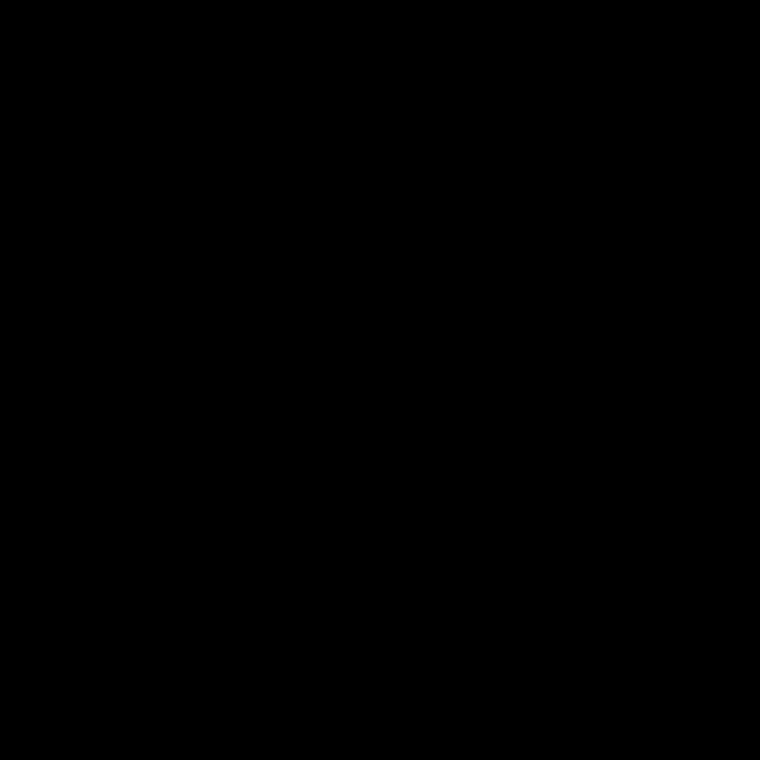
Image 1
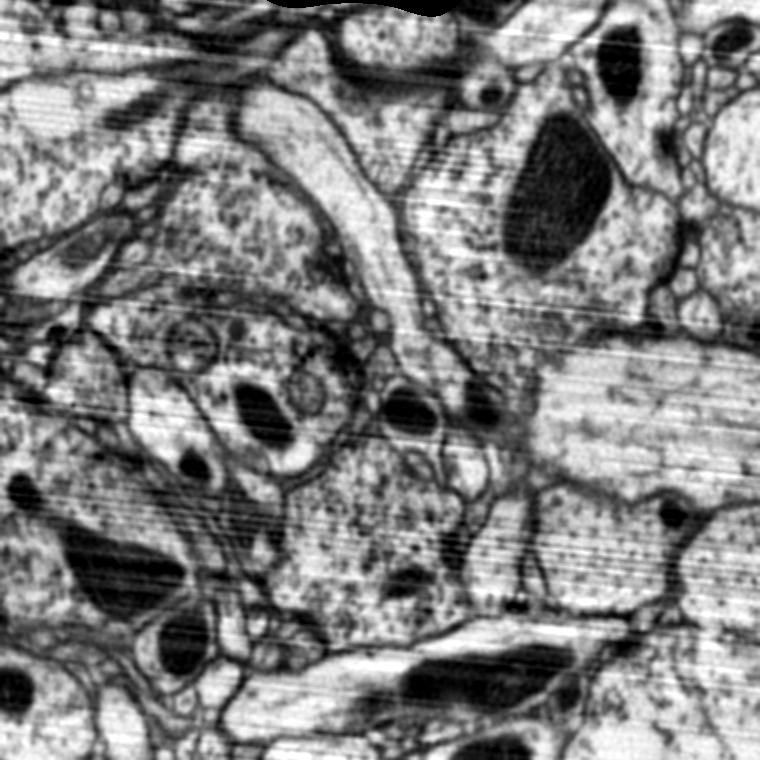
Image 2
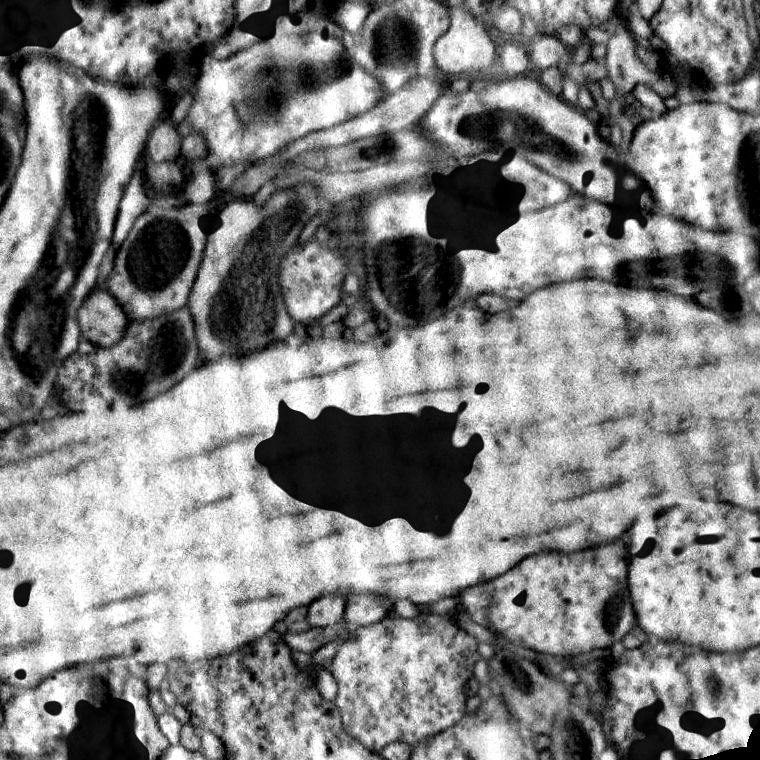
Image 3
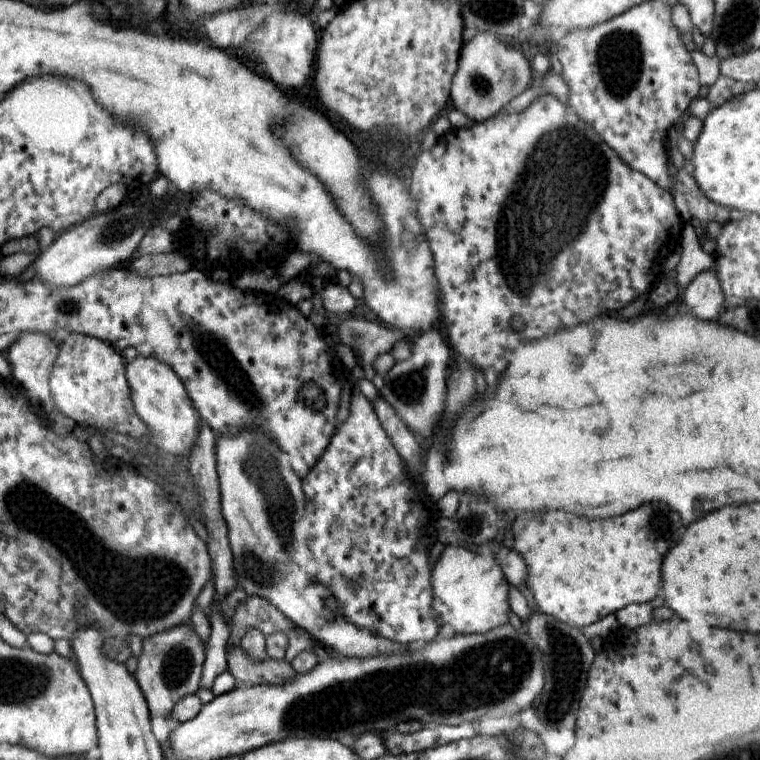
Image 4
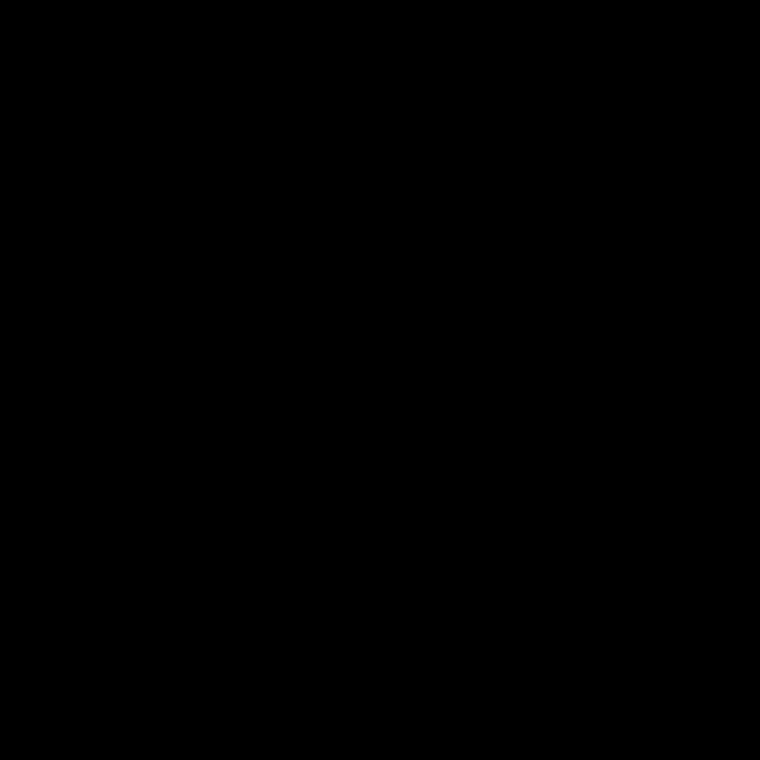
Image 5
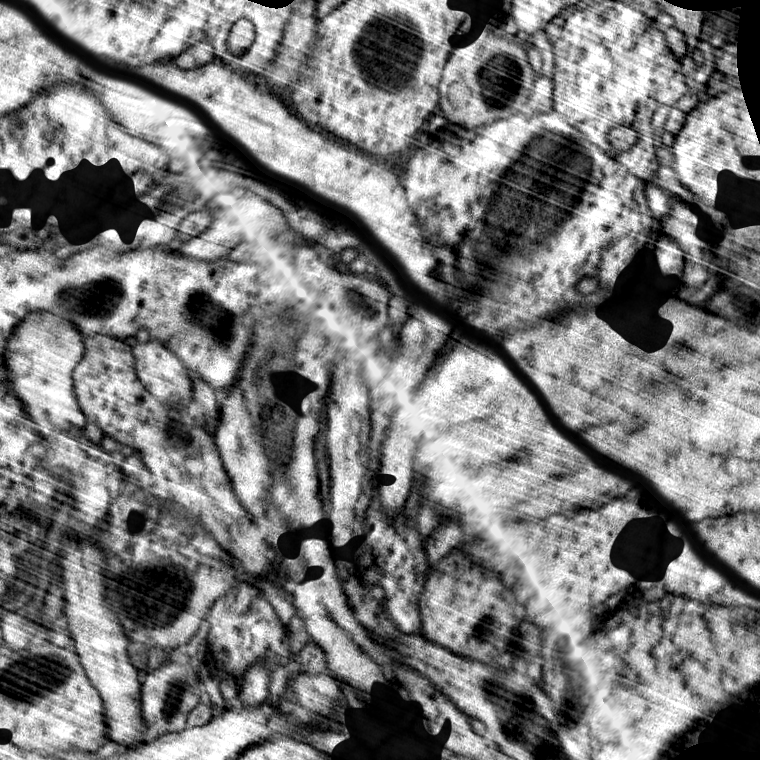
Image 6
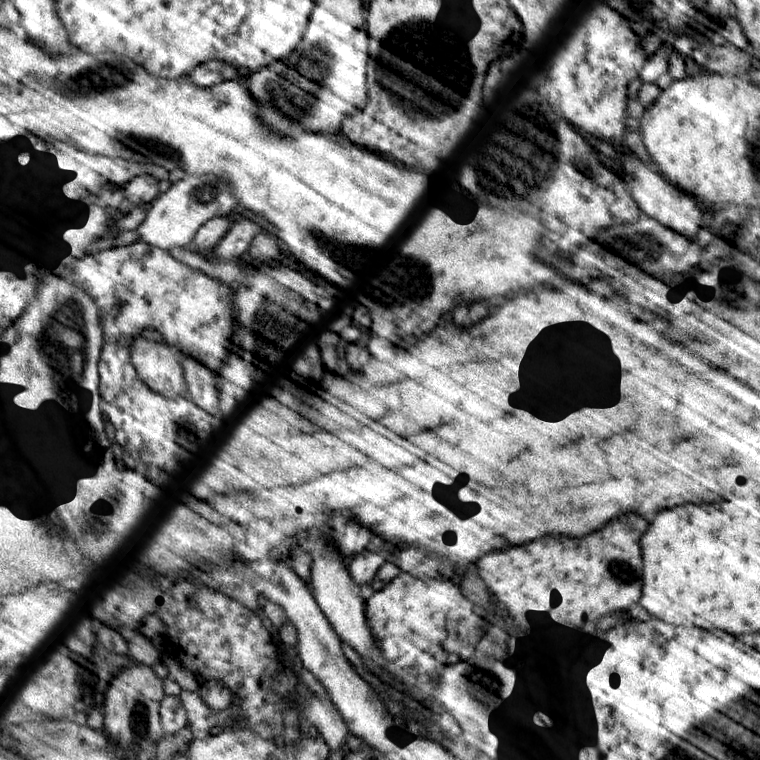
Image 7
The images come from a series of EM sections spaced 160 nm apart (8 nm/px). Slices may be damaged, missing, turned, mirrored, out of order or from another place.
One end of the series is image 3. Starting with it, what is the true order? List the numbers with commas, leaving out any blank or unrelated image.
3, 7, 6, 4, 2

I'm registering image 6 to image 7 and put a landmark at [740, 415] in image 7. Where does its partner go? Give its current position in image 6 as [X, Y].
[731, 428]

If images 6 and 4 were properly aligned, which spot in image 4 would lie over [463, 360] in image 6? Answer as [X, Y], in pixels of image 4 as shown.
[457, 384]

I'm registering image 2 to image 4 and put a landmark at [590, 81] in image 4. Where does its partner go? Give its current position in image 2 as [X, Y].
[590, 81]

